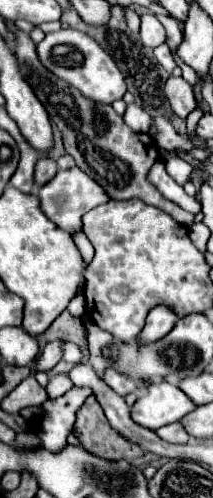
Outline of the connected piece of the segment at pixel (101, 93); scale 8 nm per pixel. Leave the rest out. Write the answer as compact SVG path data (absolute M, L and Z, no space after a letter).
M61 29L57 33L47 33L45 39L37 45L37 53L45 67L49 67L55 75L61 75L61 79L73 83L73 87L77 87L83 95L89 95L89 99L113 103L115 99L121 99L127 91L123 73L117 69L113 59L97 45L97 41L77 29Z

